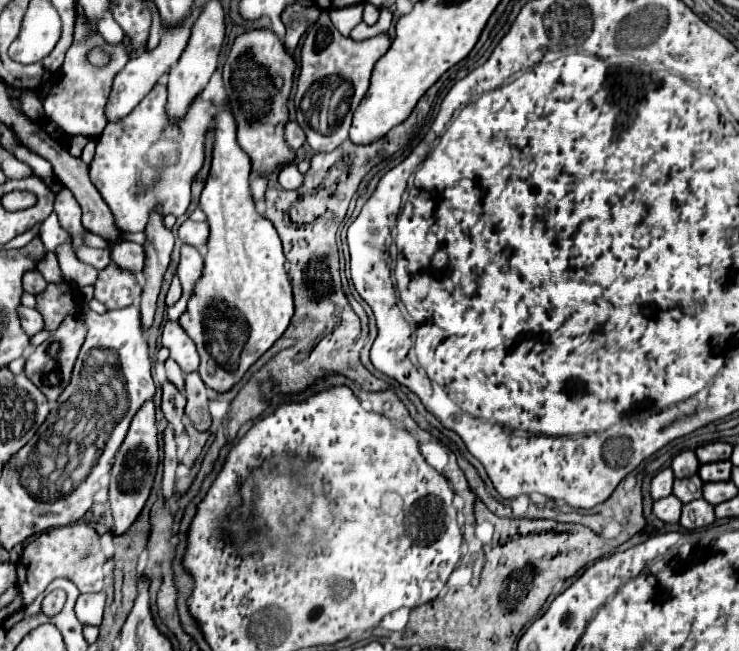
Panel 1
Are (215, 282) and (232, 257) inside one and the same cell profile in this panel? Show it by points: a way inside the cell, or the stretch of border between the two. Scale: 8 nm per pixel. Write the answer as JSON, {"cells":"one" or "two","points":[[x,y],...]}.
{"cells":"one","points":[[220,269]]}

